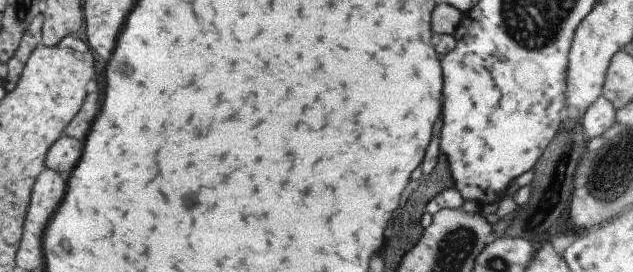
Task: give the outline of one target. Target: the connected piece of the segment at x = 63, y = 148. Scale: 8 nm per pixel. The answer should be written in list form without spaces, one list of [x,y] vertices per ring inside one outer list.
[[[63,135],[51,146],[46,167],[58,171],[61,175],[67,175],[69,179],[81,157],[83,157],[83,141]]]

